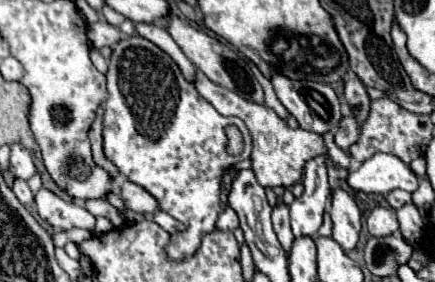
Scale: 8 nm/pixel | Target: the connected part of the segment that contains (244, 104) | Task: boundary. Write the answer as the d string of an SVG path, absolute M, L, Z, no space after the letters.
M200 70L196 72L194 86L200 92L200 96L206 98L222 116L238 116L246 124L246 128L250 130L250 136L252 136L252 156L250 156L252 170L264 188L276 188L276 186L292 188L292 184L296 184L302 178L304 164L310 158L328 156L328 148L326 148L324 138L320 134L306 132L302 128L296 128L296 130L290 128L286 124L286 120L282 120L272 108L268 108L264 104L250 102L250 100L242 98L240 94L210 82Z

